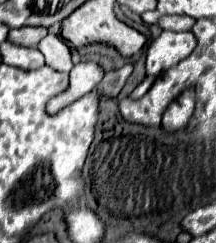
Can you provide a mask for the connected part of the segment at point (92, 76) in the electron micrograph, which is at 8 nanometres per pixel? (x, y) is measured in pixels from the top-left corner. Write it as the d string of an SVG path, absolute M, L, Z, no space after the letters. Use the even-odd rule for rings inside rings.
M83 62L73 66L71 70L71 84L69 90L65 94L59 94L57 98L53 98L53 102L49 104L49 112L57 112L61 110L61 106L67 106L69 102L77 100L79 96L84 96L89 93L104 77L104 69L92 62Z

